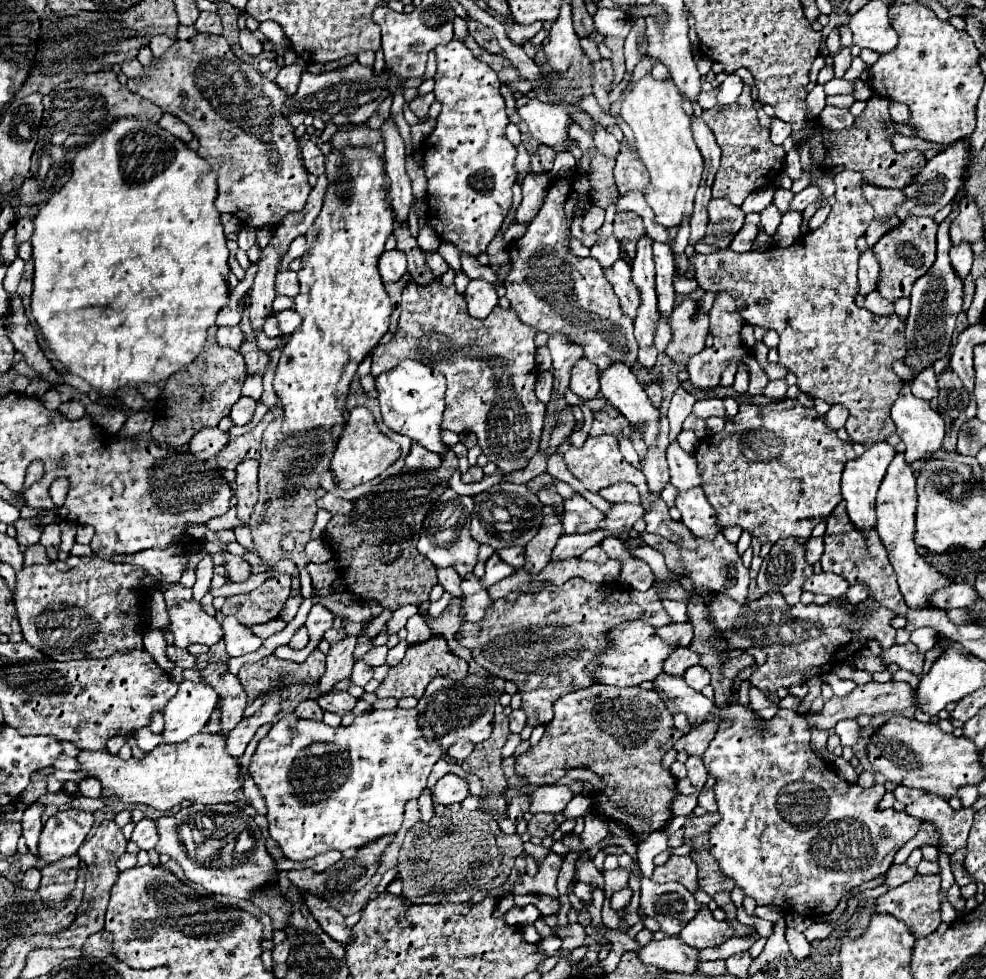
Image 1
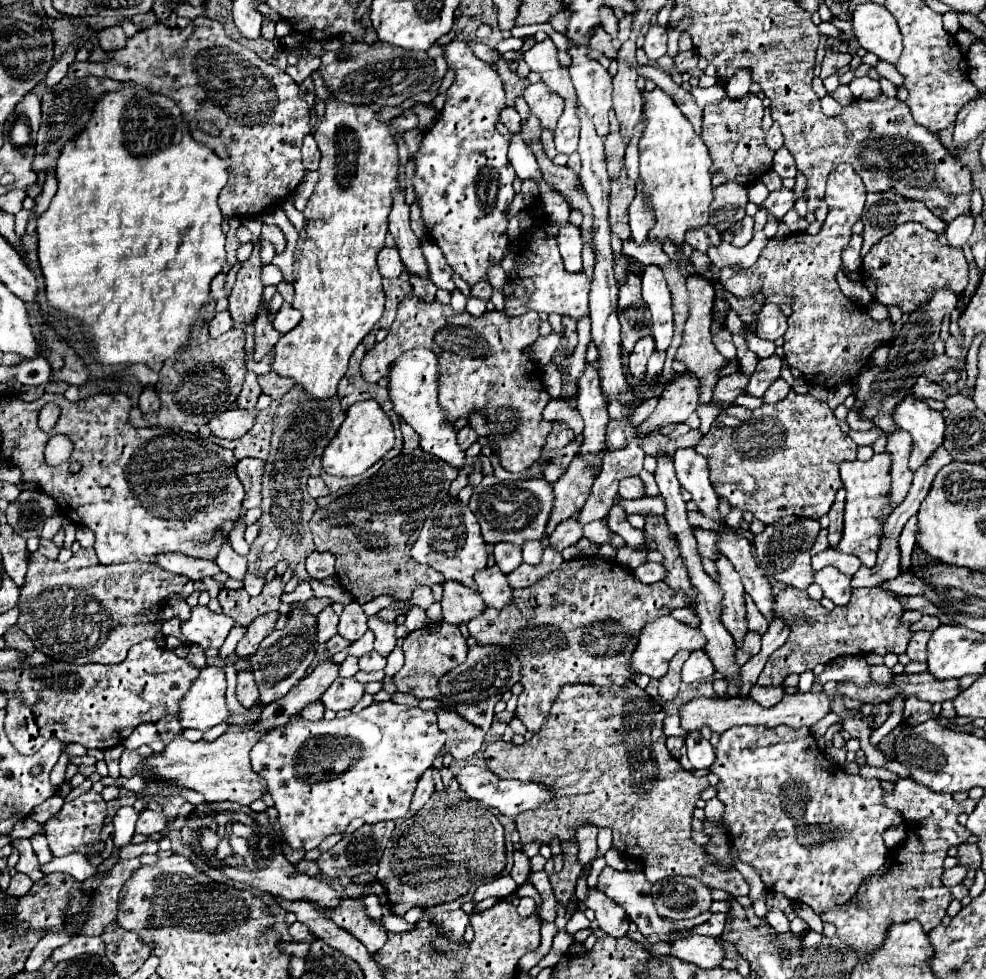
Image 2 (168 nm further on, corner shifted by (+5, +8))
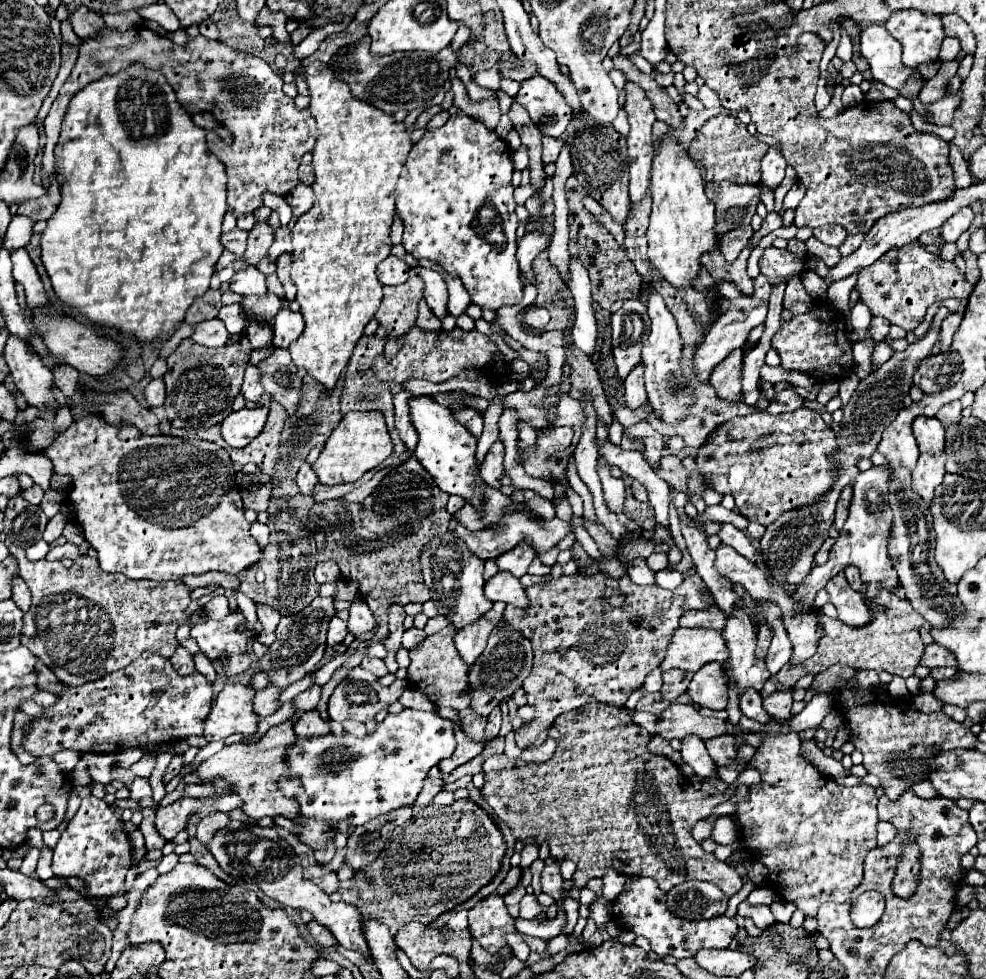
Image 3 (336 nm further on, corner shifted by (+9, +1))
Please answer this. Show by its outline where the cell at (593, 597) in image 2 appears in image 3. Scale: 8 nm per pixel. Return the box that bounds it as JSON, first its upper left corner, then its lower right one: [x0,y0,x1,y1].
[496,571,708,749]

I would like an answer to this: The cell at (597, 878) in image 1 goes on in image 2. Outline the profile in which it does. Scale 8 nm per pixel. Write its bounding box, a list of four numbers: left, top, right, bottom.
[598,866,690,944]

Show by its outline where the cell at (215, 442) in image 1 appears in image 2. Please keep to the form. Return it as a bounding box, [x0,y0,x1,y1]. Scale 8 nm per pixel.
[208,408,256,438]

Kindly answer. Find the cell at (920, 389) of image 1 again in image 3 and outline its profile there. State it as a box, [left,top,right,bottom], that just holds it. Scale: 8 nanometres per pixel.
[936,401,962,427]

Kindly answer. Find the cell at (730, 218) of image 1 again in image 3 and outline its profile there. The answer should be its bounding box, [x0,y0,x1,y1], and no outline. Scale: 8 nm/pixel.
[706,181,760,233]

